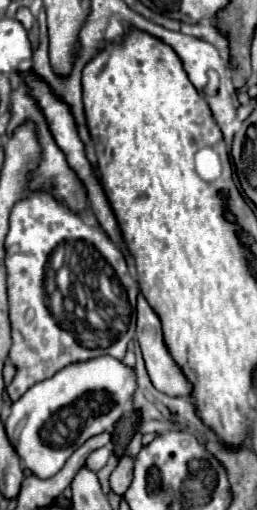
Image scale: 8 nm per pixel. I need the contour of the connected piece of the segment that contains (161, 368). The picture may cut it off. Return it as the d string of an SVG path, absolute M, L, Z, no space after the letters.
M138 294L138 328L136 328L136 336L144 354L144 362L146 362L146 370L150 374L150 380L154 384L156 390L168 394L168 396L192 396L192 382L186 378L184 370L178 366L178 362L172 358L166 342L164 342L164 334L162 334L162 326L160 326L160 318L158 314L150 308L150 304L146 302L146 298L142 294Z

